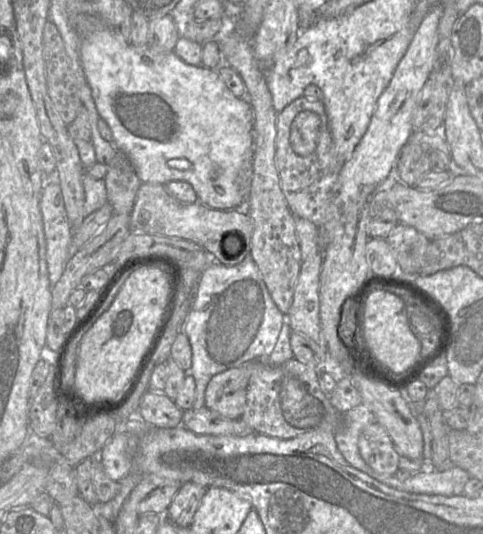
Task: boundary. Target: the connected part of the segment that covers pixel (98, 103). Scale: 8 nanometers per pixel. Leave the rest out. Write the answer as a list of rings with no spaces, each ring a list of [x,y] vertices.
[[[108,26],[95,29],[90,33],[82,33],[80,39],[80,63],[97,112],[111,129],[113,144],[130,161],[142,183],[165,185],[170,181],[187,182],[195,190],[198,201],[214,209],[233,210],[245,204],[250,189],[251,168],[253,166],[253,111],[245,98],[238,98],[231,93],[216,69],[210,69],[202,65],[189,65],[173,51],[155,52],[146,44],[138,47],[133,46]]]

